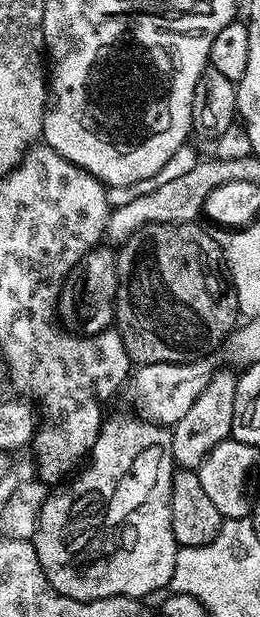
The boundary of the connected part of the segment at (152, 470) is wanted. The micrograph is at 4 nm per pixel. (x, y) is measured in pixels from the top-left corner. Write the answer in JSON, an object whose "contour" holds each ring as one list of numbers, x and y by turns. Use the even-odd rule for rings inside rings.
{"contour":[[148,419,140,420,106,420,91,460,72,480,54,488,41,508,37,533,31,539,37,558,51,587,76,601,108,597,145,599,148,593,164,590,175,571,179,546,171,531,171,487,175,472,171,451,173,435,168,428,154,425]]}

